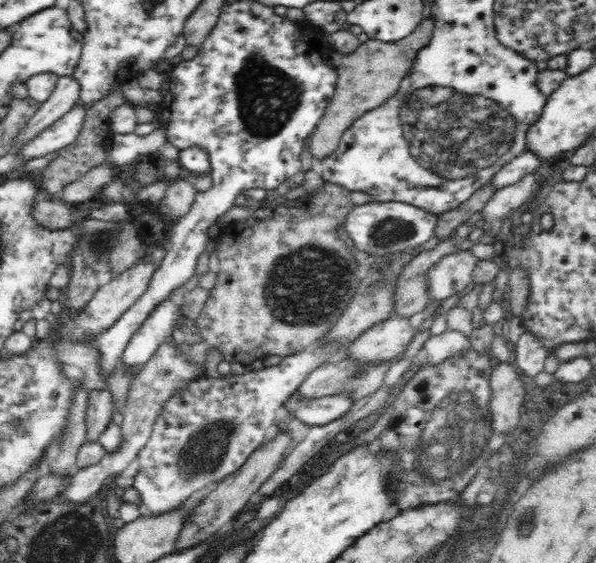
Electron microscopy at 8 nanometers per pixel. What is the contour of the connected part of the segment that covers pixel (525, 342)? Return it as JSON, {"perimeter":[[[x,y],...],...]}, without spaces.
{"perimeter":[[[532,332],[521,334],[519,341],[512,347],[515,351],[513,364],[523,374],[532,377],[543,371],[543,364],[552,350],[543,344],[542,338],[535,336]]]}

